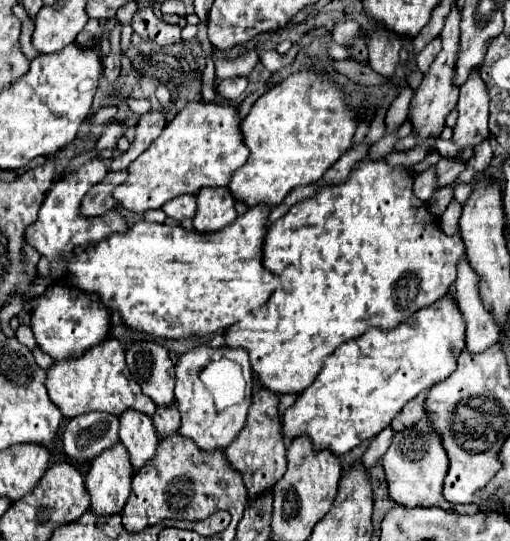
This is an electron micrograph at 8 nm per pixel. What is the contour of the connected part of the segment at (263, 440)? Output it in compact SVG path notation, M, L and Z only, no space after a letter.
M267 389L253 393L253 403L247 415L247 423L235 441L225 449L229 463L241 471L243 481L247 481L249 497L255 497L259 491L271 489L287 469L287 443L283 435L283 421L279 417L279 395Z

